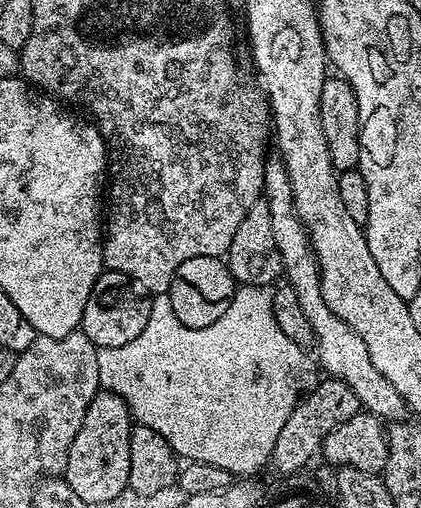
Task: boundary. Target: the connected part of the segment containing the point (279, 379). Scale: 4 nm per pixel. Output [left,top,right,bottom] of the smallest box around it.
[97,285,321,475]

